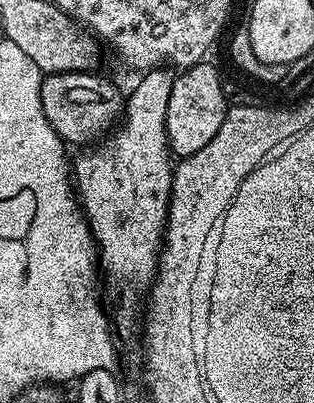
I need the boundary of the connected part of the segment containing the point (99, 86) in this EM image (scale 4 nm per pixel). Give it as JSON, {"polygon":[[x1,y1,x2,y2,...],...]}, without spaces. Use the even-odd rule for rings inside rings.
{"polygon":[[82,72,79,74,47,74,44,75,44,77,42,77,41,79,41,99,43,100,43,116,47,116,47,120,51,124,51,128,55,128,55,132,58,134,58,136,61,137,61,141,66,144,72,144,72,142,85,142,81,144,92,143,94,139,96,139,93,138,96,136,96,134,99,134,98,136,104,135,106,133,106,131,104,130,107,129,109,125,111,125,110,127,112,127,114,125,115,120,120,119,122,117,123,94,120,94,120,92,117,91,116,88,113,87,112,84,109,83,107,79,96,78,97,76,98,75,93,72]]}

